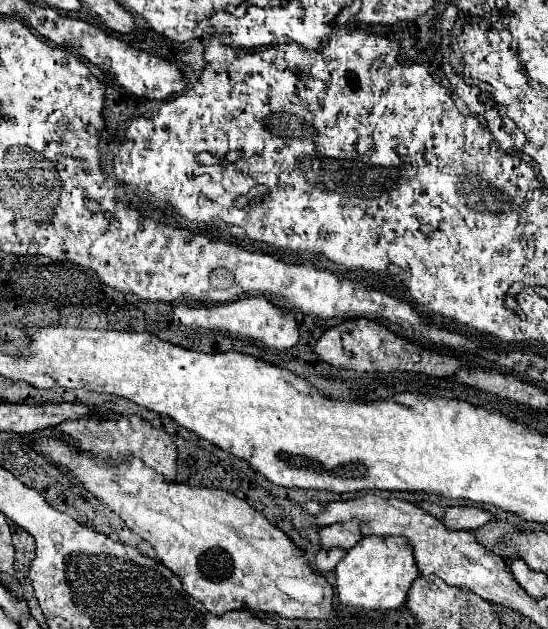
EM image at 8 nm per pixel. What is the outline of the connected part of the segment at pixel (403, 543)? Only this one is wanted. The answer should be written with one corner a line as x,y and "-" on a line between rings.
365,536
357,546
347,550
345,558
337,564
337,596
341,606
365,610
395,610
405,604
411,582
419,576
413,558
413,546
407,538
381,538

